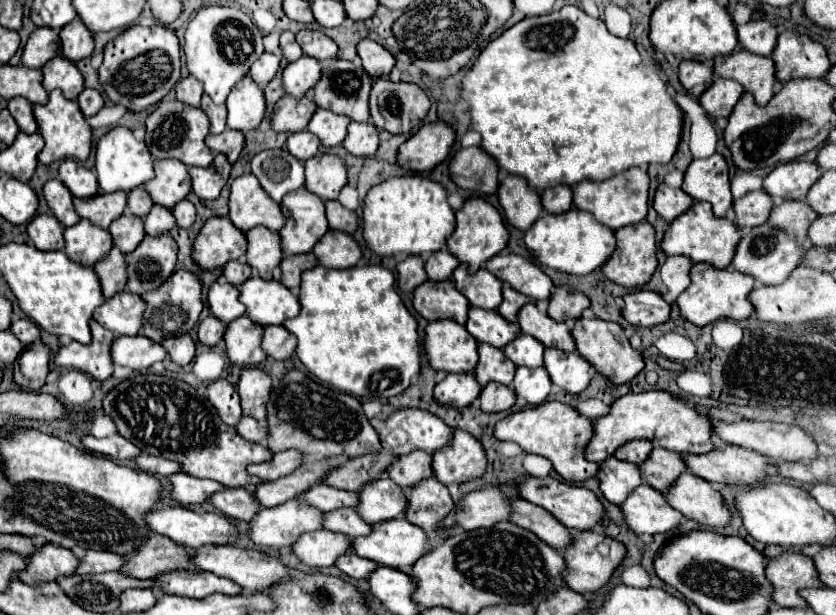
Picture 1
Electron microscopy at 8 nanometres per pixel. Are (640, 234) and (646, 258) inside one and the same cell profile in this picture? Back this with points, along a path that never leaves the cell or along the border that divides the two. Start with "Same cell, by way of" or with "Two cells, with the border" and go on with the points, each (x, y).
Same cell, by way of (643, 246)

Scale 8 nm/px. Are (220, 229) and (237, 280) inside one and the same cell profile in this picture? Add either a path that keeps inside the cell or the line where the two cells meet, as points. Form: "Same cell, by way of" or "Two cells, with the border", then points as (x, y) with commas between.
Two cells, with the border (221, 269), (223, 269), (223, 267), (228, 262), (241, 259), (244, 260)

